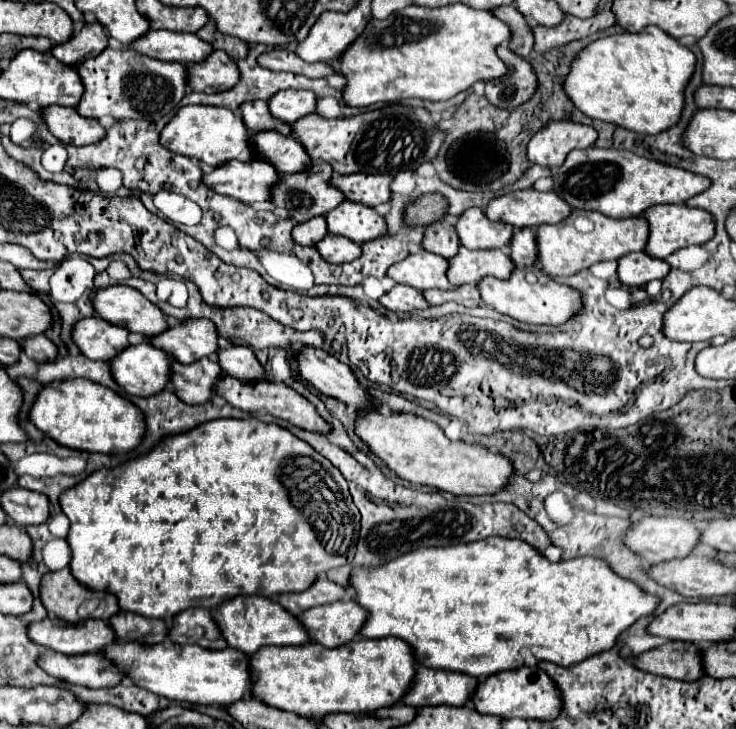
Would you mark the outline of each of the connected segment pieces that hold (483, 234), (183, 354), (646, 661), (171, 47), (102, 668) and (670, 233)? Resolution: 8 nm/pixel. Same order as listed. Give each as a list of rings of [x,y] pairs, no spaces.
[[[468,208],[456,222],[462,246],[468,250],[504,248],[512,240],[514,228],[504,222],[492,222],[480,208]]]
[[[186,318],[150,342],[182,364],[192,364],[202,356],[214,356],[218,350],[216,326],[208,318]]]
[[[666,642],[658,648],[642,652],[634,658],[634,666],[656,676],[668,676],[686,682],[704,676],[700,648],[690,642]]]
[[[150,30],[138,42],[132,42],[132,50],[164,62],[182,62],[182,64],[204,62],[204,58],[212,54],[212,46],[196,38],[196,34],[170,32],[170,30]]]
[[[48,650],[46,654],[38,656],[38,666],[58,680],[82,684],[88,688],[110,688],[122,682],[116,666],[106,662],[102,654],[68,656]]]
[[[664,204],[664,206],[652,206],[644,218],[650,224],[650,238],[646,244],[646,252],[656,258],[668,258],[672,252],[686,248],[686,246],[702,246],[714,236],[716,222],[712,214],[704,208],[690,208],[686,204]]]

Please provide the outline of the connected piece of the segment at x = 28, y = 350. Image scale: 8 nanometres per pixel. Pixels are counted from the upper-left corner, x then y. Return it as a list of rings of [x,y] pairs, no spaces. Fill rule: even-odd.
[[[40,334],[40,336],[32,336],[32,338],[24,338],[24,342],[22,342],[22,352],[30,358],[30,360],[34,360],[34,362],[52,362],[54,358],[56,358],[56,346],[44,336],[44,334]]]

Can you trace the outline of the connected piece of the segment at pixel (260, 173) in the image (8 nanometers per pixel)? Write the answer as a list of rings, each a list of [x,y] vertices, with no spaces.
[[[232,160],[214,168],[214,172],[204,174],[204,184],[208,188],[244,204],[270,202],[272,186],[276,186],[276,182],[280,182],[280,174],[264,160]]]

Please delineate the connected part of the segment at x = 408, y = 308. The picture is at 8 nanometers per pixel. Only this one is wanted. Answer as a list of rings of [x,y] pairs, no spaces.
[[[396,284],[388,294],[380,298],[380,304],[386,306],[392,312],[412,312],[412,310],[426,310],[428,302],[424,300],[424,294],[416,288]]]

